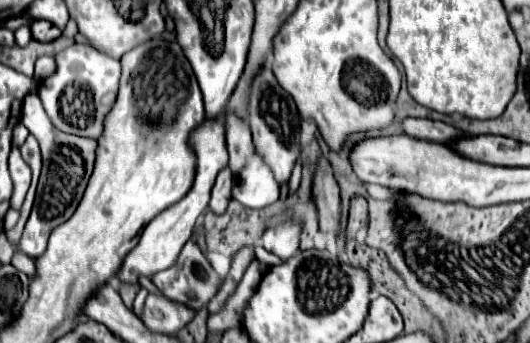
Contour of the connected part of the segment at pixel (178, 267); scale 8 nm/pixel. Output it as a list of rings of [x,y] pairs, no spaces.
[[[188,241],[176,261],[176,265],[170,267],[170,271],[160,271],[160,275],[154,275],[154,279],[160,279],[160,291],[170,297],[176,299],[184,305],[190,305],[192,309],[202,309],[208,305],[208,301],[218,293],[218,289],[222,287],[222,277],[214,271],[214,267],[210,265],[210,261],[204,257],[204,253],[200,251],[200,247],[194,241]]]

